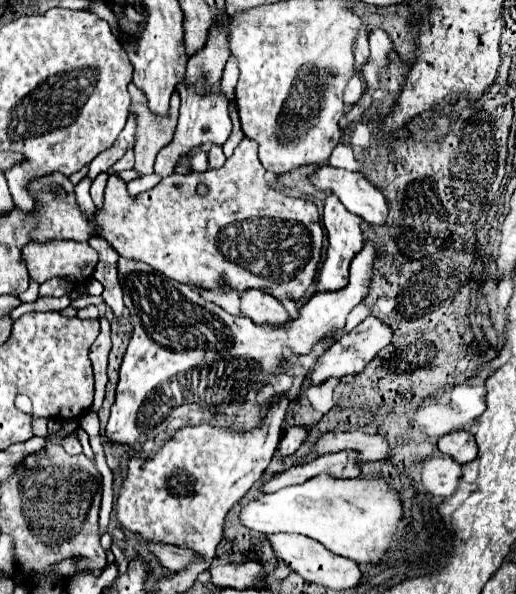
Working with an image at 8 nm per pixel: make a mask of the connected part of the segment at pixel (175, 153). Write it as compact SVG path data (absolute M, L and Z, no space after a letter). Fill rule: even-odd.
M183 84L179 86L179 96L181 96L179 124L177 124L171 144L161 148L161 152L157 154L157 160L155 160L155 174L159 174L161 178L175 174L177 164L185 156L189 156L193 148L205 146L205 144L223 146L231 134L231 120L229 120L229 112L227 112L229 100L225 96L221 96L221 92L217 88L211 88L209 94L199 94L199 90L201 90L201 86L197 86L195 90L187 90Z

